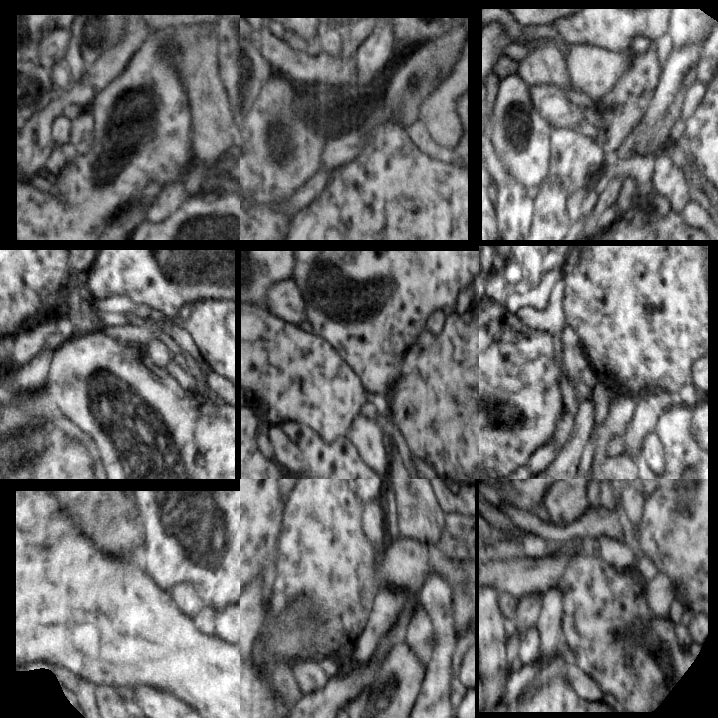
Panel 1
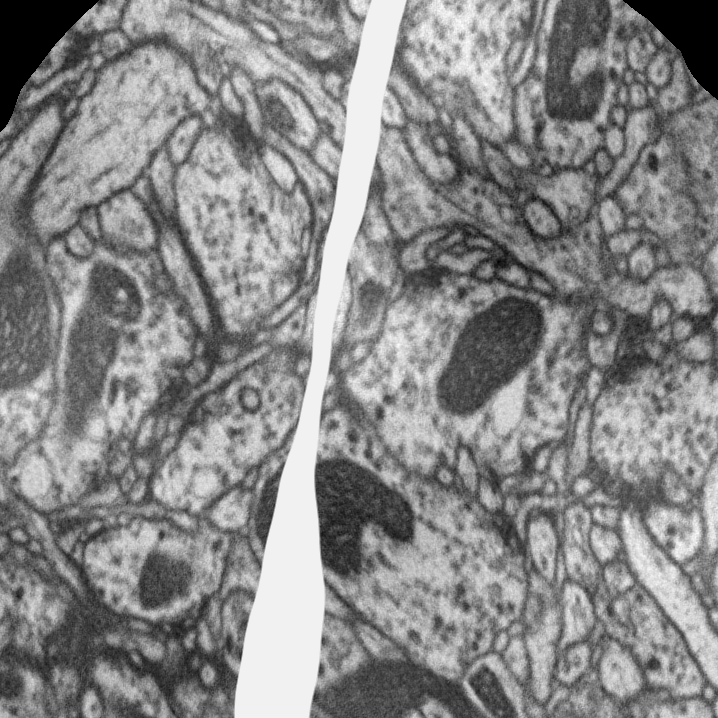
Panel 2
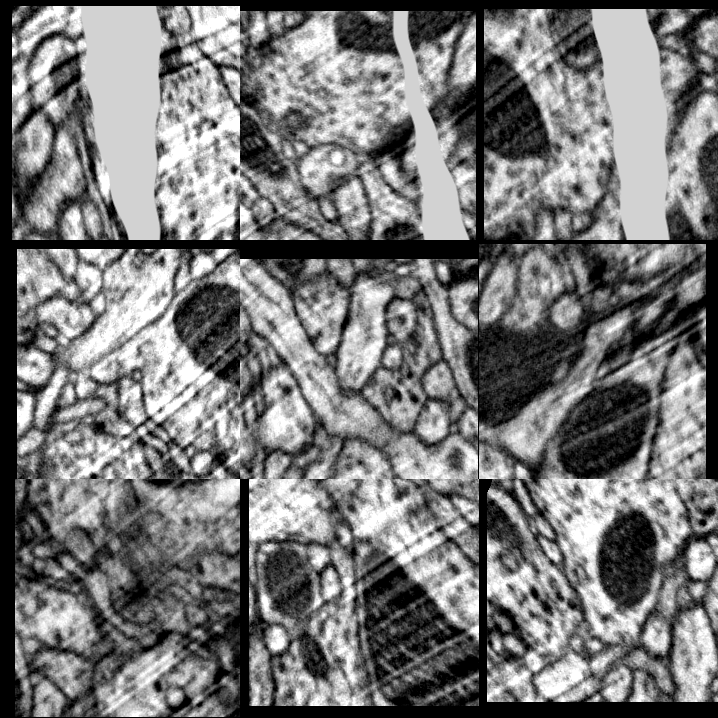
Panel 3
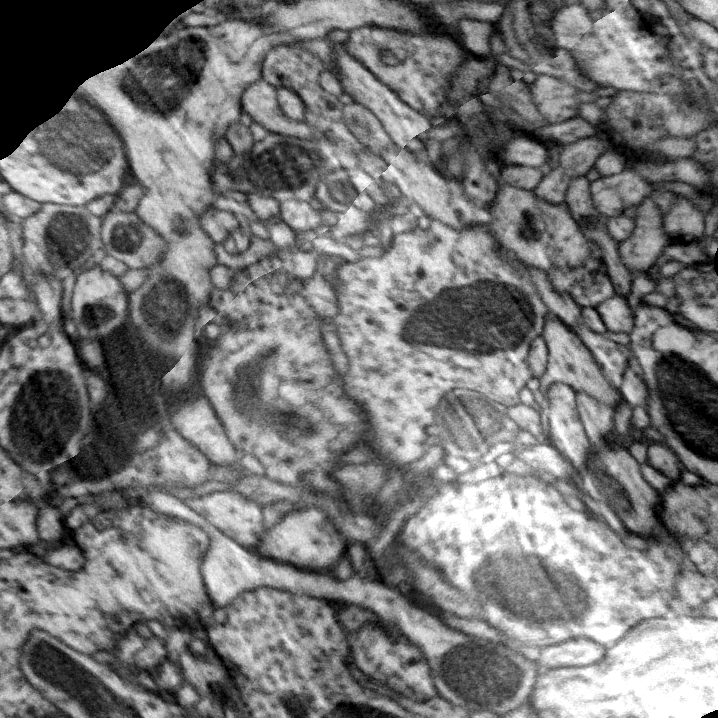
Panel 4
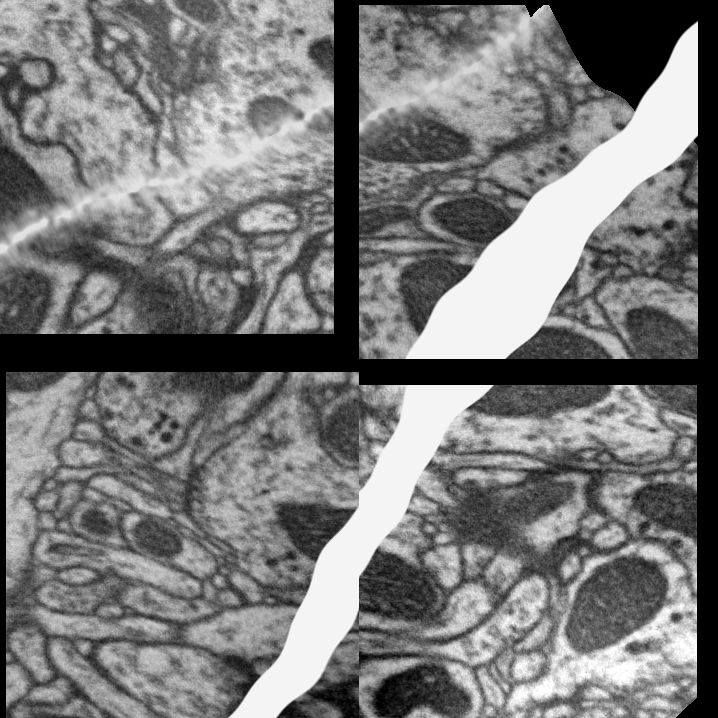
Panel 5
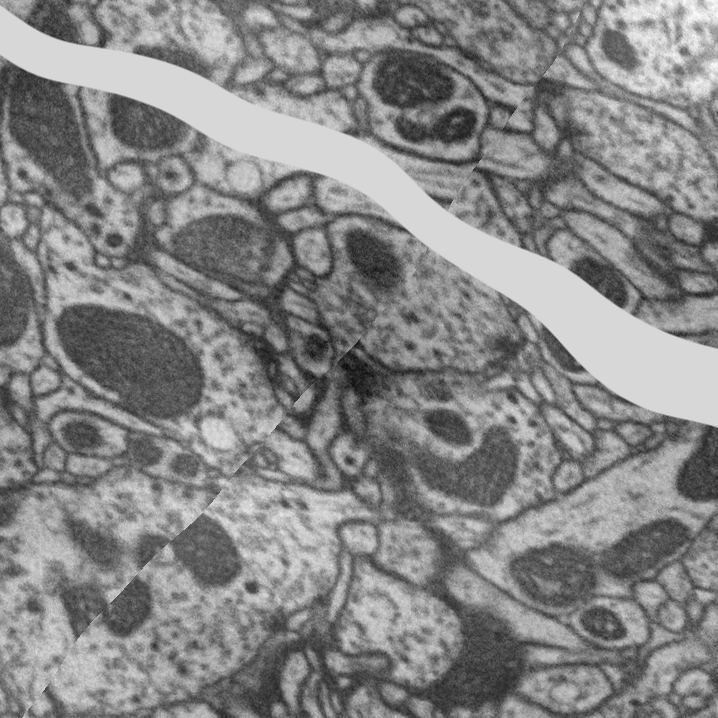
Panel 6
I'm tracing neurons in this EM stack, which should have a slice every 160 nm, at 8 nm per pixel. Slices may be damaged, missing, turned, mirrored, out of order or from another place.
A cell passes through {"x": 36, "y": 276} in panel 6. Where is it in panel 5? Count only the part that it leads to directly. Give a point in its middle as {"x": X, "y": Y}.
{"x": 683, "y": 425}

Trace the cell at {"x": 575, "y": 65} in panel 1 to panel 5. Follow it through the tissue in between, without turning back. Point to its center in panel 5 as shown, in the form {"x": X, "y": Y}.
{"x": 60, "y": 550}

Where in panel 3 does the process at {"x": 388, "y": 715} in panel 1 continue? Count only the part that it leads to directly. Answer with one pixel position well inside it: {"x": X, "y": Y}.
{"x": 53, "y": 78}

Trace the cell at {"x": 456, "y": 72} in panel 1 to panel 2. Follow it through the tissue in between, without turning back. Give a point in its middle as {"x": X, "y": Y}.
{"x": 515, "y": 657}

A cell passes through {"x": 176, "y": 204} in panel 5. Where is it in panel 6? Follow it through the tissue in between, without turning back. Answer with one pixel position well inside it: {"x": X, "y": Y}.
{"x": 360, "y": 539}

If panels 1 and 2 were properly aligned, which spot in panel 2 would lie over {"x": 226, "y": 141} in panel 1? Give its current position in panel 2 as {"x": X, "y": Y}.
{"x": 196, "y": 675}

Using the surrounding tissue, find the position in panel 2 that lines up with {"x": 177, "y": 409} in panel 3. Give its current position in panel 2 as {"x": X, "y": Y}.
{"x": 561, "y": 397}

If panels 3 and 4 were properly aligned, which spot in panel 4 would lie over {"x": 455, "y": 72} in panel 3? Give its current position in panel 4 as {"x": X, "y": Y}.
{"x": 188, "y": 381}

